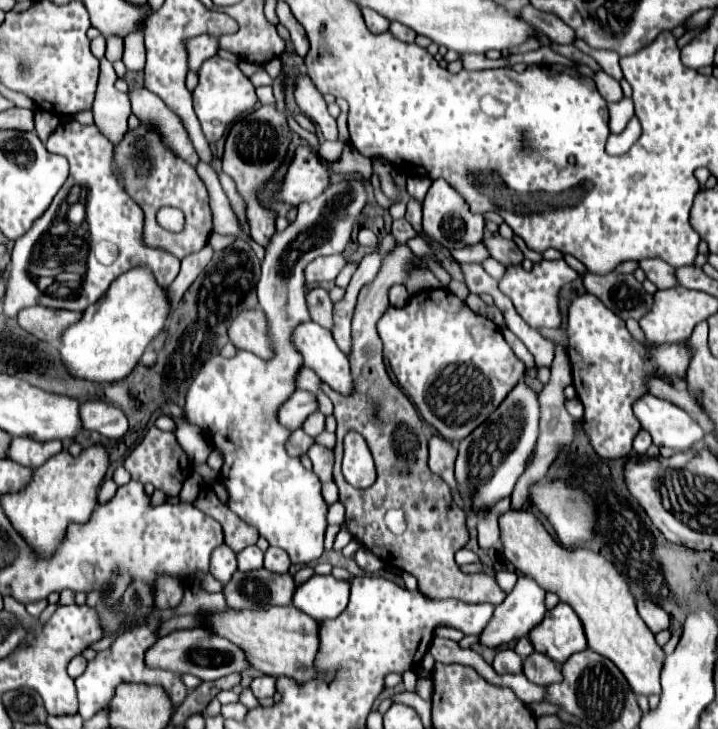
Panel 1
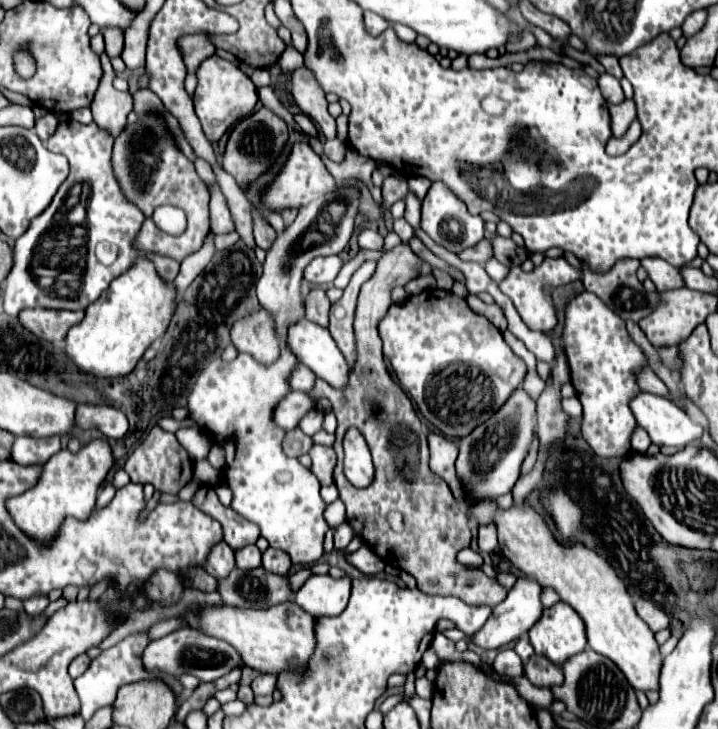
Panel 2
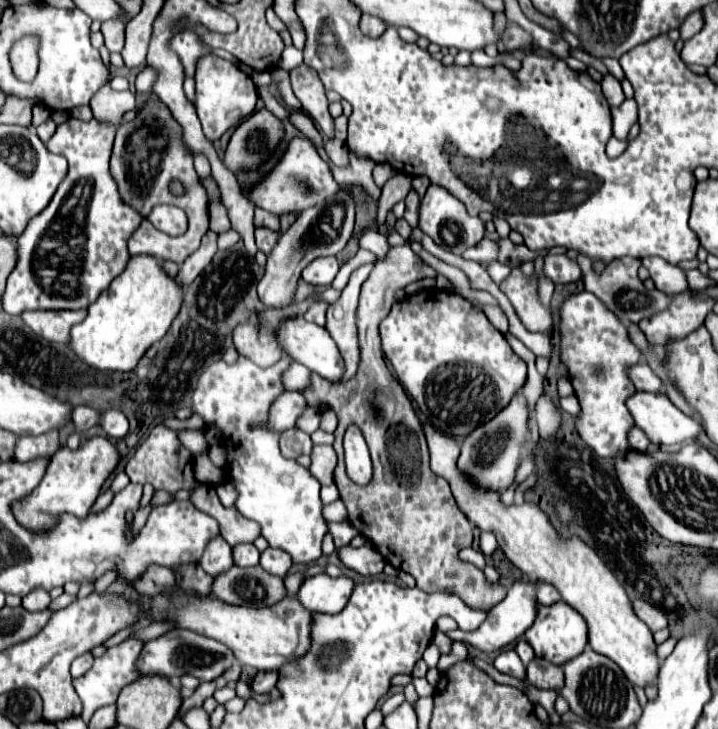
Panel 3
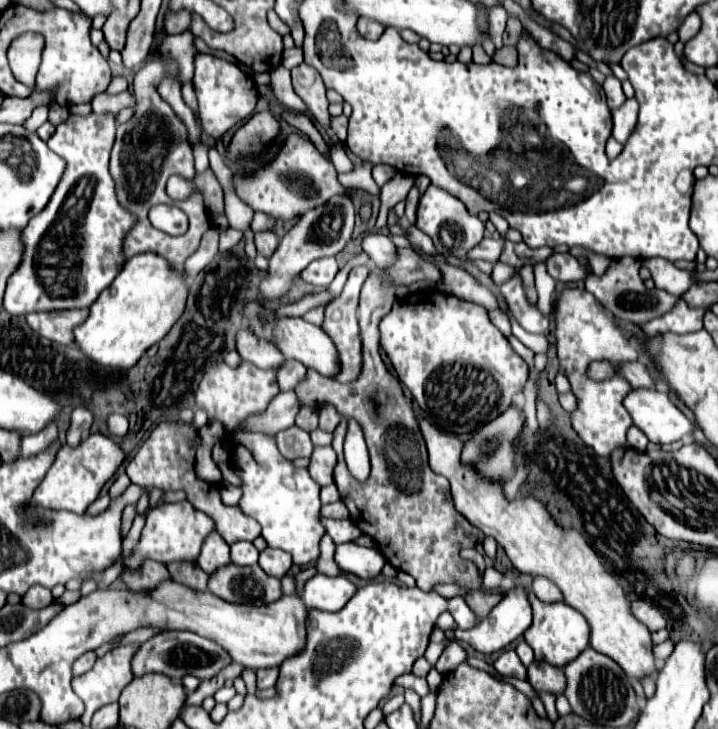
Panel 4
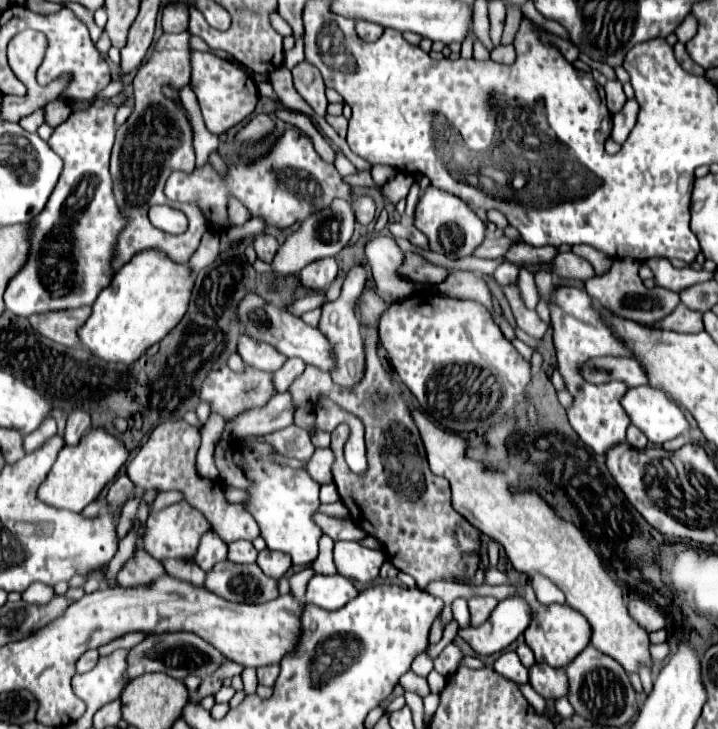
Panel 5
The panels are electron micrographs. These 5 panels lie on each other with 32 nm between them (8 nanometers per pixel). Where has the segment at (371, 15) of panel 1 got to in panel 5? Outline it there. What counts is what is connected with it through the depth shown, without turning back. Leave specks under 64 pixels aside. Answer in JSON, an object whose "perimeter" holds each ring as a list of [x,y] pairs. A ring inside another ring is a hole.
{"perimeter":[[[358,20],[356,22],[356,32],[362,40],[368,40],[368,42],[374,42],[382,36],[384,28],[380,24],[374,24],[374,22],[368,22],[368,20]]]}

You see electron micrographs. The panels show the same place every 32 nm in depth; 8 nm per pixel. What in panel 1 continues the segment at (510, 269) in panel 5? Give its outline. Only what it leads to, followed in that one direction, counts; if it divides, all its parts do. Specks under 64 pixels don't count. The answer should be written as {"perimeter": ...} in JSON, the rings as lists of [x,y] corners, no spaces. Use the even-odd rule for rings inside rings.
{"perimeter":[[[492,258],[484,260],[484,262],[482,262],[482,268],[484,268],[492,278],[496,278],[496,280],[500,280],[502,274],[504,274],[504,266],[502,266],[498,260],[492,260]]]}

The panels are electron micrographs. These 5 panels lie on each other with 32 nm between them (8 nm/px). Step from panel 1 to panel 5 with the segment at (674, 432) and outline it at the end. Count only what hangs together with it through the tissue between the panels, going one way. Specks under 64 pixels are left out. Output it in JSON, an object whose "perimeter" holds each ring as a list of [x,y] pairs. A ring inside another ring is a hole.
{"perimeter":[[[648,386],[628,388],[622,398],[622,406],[632,424],[654,444],[664,444],[690,430],[690,424],[678,404],[674,404],[662,390]]]}

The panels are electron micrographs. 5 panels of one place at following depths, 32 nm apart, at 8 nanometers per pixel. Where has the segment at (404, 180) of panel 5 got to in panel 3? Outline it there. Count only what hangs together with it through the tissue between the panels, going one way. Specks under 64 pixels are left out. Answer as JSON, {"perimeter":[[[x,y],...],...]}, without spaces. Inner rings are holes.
{"perimeter":[[[396,174],[390,180],[386,180],[386,184],[382,186],[382,196],[378,202],[378,213],[376,224],[382,225],[386,222],[388,210],[406,198],[406,194],[410,192],[410,178],[404,174]]]}

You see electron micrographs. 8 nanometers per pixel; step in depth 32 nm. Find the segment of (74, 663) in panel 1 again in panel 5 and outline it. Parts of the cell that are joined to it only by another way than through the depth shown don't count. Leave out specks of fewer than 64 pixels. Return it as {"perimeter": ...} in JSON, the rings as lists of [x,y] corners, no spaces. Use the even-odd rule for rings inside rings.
{"perimeter":[[[88,650],[88,652],[82,654],[80,660],[76,662],[76,672],[78,672],[78,674],[88,672],[88,670],[92,670],[92,668],[96,666],[96,662],[98,662],[98,652],[96,652],[96,650]]]}

